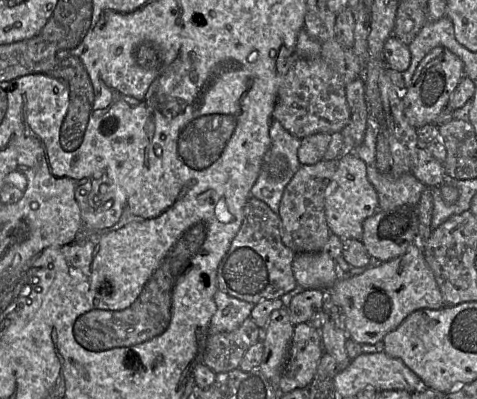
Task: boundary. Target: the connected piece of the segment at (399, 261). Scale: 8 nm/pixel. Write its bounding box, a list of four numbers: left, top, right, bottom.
[292,187,445,345]

